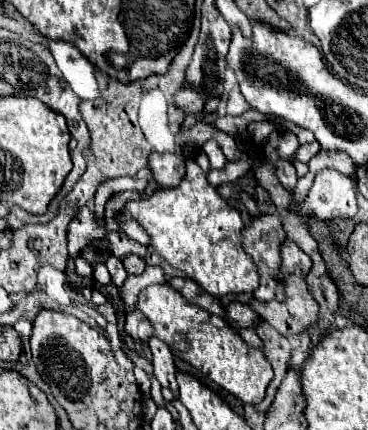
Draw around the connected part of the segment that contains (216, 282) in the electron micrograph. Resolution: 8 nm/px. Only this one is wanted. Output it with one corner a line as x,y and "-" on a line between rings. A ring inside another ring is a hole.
186,157
186,175
176,189
158,189
150,199
128,201
124,211
148,233
150,247
154,247
168,265
182,271
206,293
224,297
258,289
258,271
254,261
238,243
244,227
242,217
240,213
232,213
232,207
206,181
206,173
194,159

